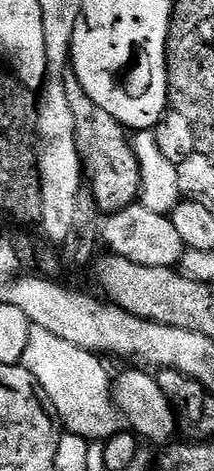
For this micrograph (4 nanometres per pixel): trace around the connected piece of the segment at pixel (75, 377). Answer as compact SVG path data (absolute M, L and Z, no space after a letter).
M33 327L20 362L22 368L28 370L38 382L39 390L52 406L57 420L66 424L65 432L82 437L86 442L105 443L120 432L120 414L114 399L112 373L110 377L102 361L103 358L97 353L84 351L76 347L76 343L68 343L68 339L60 339L52 335L52 331L44 331L44 327Z

